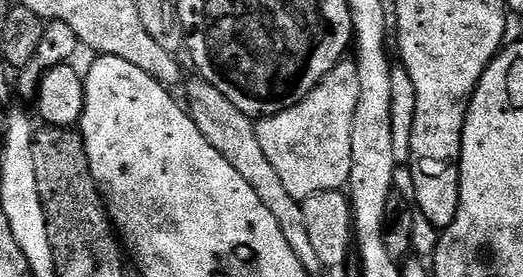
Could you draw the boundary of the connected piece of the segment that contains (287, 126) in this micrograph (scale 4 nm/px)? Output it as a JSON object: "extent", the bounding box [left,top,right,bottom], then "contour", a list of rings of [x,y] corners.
{"extent":[255,59,358,202],"contour":[[[351,59],[336,64],[294,106],[255,121],[258,142],[266,162],[274,166],[286,194],[303,202],[310,194],[339,192],[350,178],[350,138],[354,131],[354,110],[358,107],[358,70]]]}

